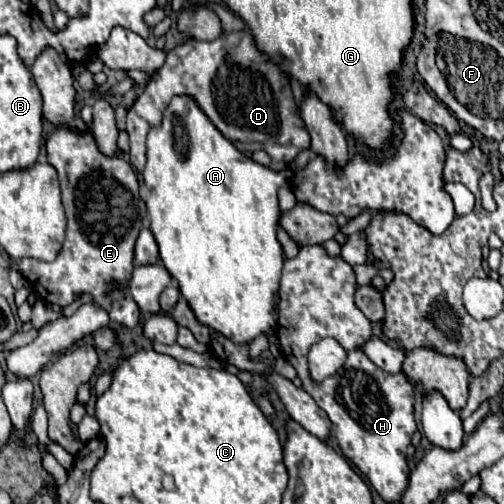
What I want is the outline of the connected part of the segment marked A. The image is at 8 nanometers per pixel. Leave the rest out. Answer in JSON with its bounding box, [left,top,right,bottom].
[143,95,291,343]

